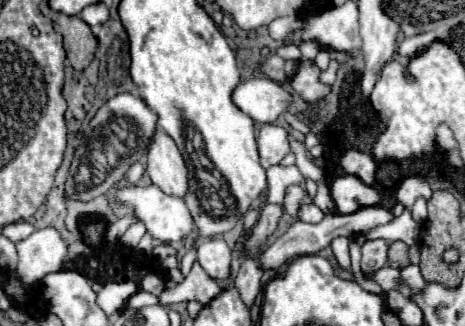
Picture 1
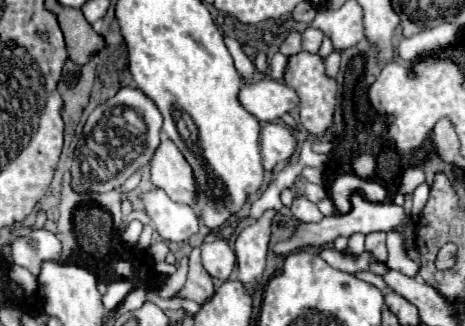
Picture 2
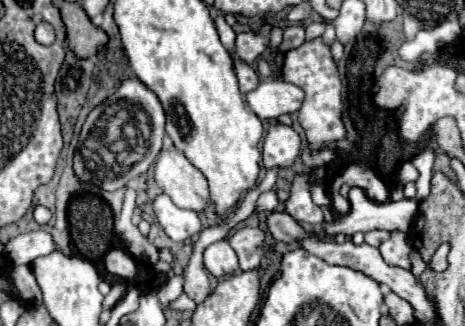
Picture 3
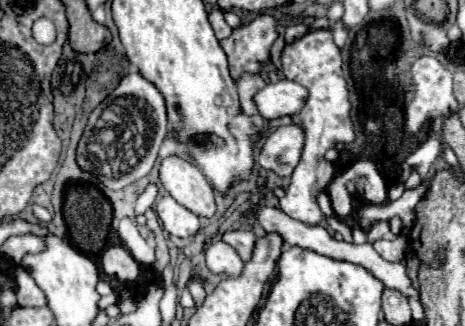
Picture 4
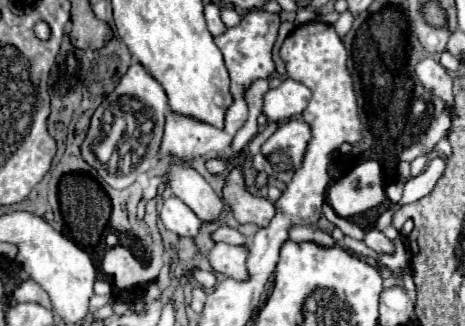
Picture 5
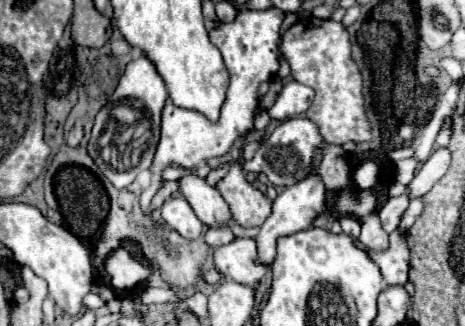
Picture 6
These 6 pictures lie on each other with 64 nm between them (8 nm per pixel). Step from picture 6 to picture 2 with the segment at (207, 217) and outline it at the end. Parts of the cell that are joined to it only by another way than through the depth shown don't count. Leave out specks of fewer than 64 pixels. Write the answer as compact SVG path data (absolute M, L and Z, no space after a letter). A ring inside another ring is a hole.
M162 140L150 162L152 184L162 188L178 204L196 204L196 178L172 140Z

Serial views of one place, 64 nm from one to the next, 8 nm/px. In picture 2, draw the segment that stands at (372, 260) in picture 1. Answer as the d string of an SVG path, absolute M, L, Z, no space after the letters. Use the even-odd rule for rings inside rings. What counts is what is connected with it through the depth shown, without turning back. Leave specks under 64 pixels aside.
M372 232L366 236L366 250L374 254L376 260L386 262L386 232Z

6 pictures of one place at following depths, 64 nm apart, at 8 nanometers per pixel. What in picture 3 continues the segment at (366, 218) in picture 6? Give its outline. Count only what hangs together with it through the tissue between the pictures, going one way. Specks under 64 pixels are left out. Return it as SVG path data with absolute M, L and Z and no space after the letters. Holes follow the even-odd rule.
M392 232L390 240L382 242L378 250L380 250L382 258L384 258L390 266L400 266L400 268L408 268L408 270L410 270L408 254L410 254L412 246L410 246L408 234L404 234L404 232Z

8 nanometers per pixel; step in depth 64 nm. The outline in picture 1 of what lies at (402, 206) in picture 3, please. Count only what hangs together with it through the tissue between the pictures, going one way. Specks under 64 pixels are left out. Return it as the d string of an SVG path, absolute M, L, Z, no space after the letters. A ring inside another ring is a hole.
M362 206L358 208L356 212L352 214L328 214L322 222L318 224L308 224L308 222L294 222L284 236L280 236L276 242L272 242L264 252L262 252L262 258L260 258L260 264L264 268L280 268L284 266L286 262L290 262L292 258L296 256L302 256L302 254L318 254L322 248L326 248L336 236L352 236L352 234L370 234L374 228L378 226L384 226L388 222L392 222L396 216L392 210L386 210L382 206Z

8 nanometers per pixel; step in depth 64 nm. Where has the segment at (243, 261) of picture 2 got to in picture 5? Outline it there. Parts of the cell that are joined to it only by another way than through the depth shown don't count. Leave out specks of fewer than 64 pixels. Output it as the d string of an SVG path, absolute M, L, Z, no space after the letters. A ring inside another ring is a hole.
M220 226L216 228L212 234L210 234L212 242L226 242L226 244L246 244L246 238L238 232L238 230L232 230L232 228L226 228L226 226Z

